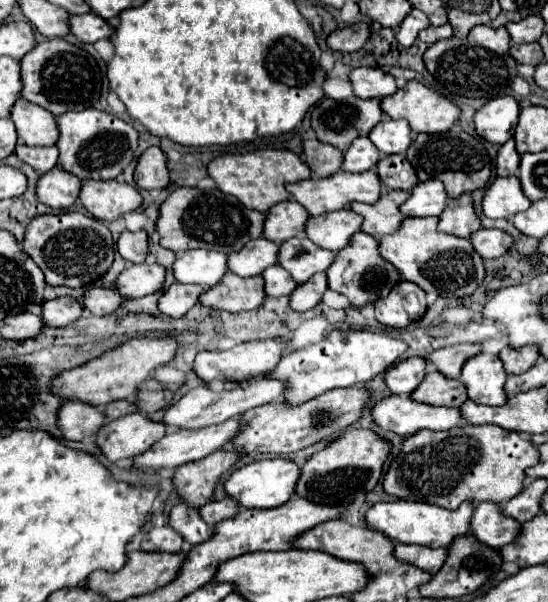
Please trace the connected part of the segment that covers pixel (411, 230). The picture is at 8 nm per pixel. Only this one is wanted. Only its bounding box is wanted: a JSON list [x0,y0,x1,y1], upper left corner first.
[378,217,484,299]

